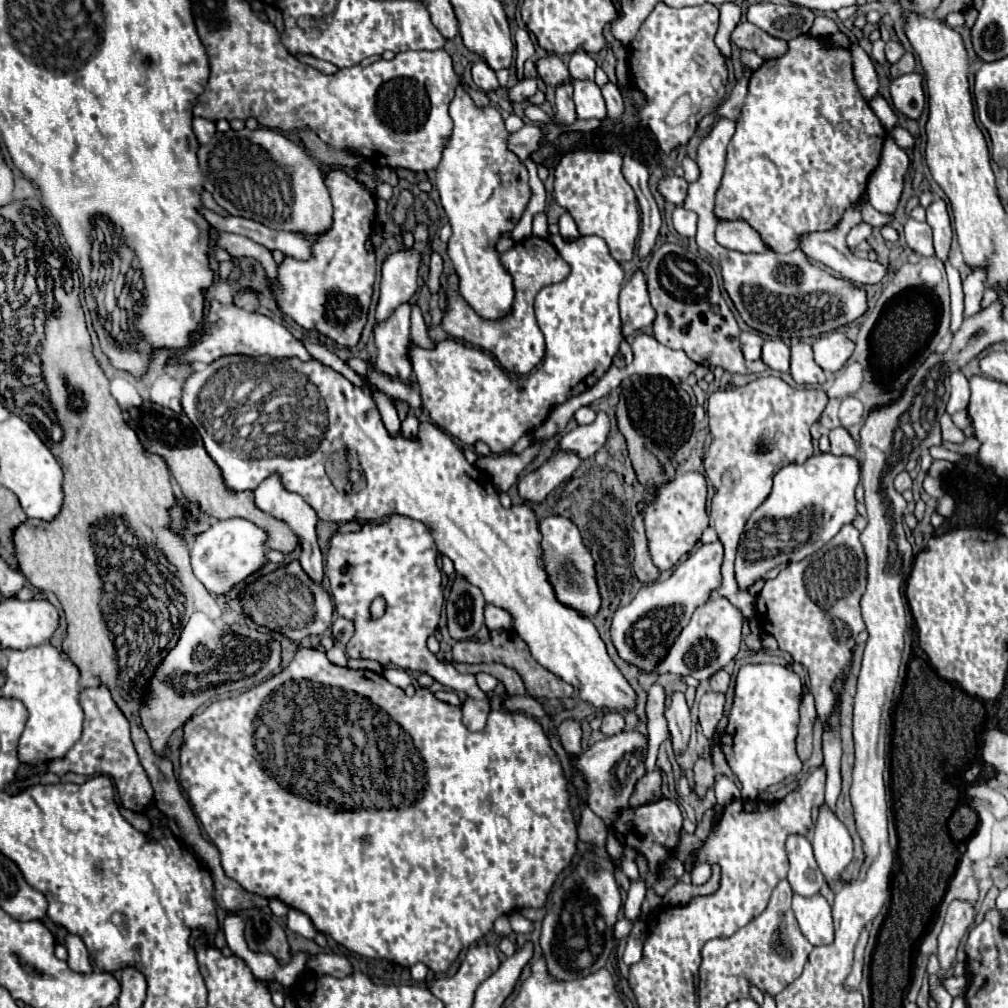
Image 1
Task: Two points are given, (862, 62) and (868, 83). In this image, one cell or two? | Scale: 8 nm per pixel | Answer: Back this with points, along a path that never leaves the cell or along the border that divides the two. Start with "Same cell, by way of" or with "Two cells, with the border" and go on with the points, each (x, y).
Same cell, by way of (865, 74)

